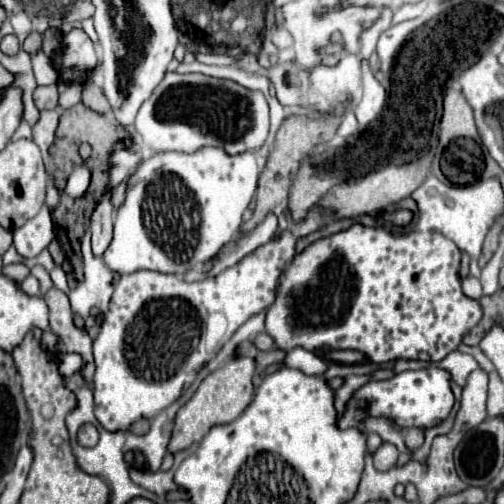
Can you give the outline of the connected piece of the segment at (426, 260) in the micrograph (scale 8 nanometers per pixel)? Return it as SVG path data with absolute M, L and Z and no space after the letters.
M360 223L350 225L344 231L338 231L330 237L322 237L308 245L302 253L294 255L294 259L284 267L278 287L276 287L276 301L266 311L266 333L274 339L276 349L290 351L294 347L304 347L308 351L360 351L372 363L390 363L398 359L420 359L420 361L442 361L452 351L456 351L464 339L464 335L482 319L482 307L476 299L468 299L460 287L460 249L444 235L434 231L408 231L408 233L394 233L388 227L366 227Z

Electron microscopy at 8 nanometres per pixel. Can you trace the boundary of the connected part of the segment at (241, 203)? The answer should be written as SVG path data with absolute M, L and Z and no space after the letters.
M202 147L194 153L166 151L142 161L130 175L124 203L114 217L114 237L102 259L114 273L134 273L138 269L182 275L198 263L210 261L240 229L242 213L256 195L260 167L252 153L228 155L220 147Z

